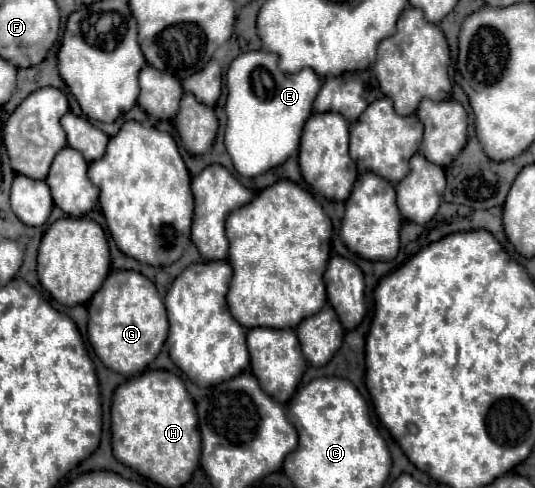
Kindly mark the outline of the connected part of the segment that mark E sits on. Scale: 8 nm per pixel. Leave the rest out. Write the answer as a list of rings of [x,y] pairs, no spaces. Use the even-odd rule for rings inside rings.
[[[252,50],[236,56],[226,74],[226,132],[224,144],[240,176],[260,176],[286,162],[300,144],[306,118],[320,90],[320,76],[310,68],[286,74],[278,68],[278,56],[266,50]]]

